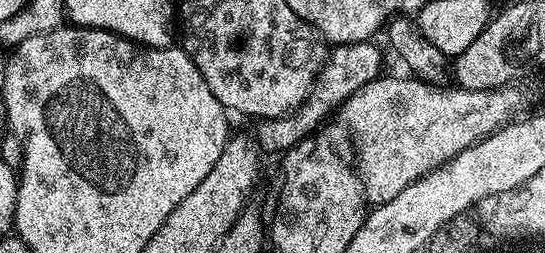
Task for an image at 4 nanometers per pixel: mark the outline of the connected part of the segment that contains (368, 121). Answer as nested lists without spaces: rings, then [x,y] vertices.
[[[380,75],[375,81],[369,81],[367,85],[360,87],[360,91],[353,93],[353,95],[340,106],[342,121],[347,125],[345,128],[348,130],[349,136],[356,142],[356,153],[358,149],[356,168],[358,176],[362,178],[362,186],[366,188],[367,202],[369,202],[371,206],[383,205],[384,203],[388,203],[388,199],[396,199],[396,195],[400,195],[400,191],[404,191],[404,187],[408,187],[413,181],[420,180],[425,173],[431,173],[433,169],[438,169],[446,161],[452,160],[460,151],[472,147],[477,141],[482,141],[488,135],[492,135],[497,129],[502,129],[504,126],[509,125],[511,121],[515,120],[515,118],[523,112],[521,109],[526,105],[525,91],[517,89],[519,86],[514,83],[503,85],[497,89],[463,89],[461,87],[442,89],[446,87],[439,87],[434,83],[419,81],[410,75],[405,75],[406,77],[386,76],[387,75]]]

